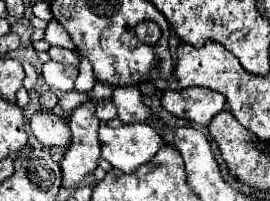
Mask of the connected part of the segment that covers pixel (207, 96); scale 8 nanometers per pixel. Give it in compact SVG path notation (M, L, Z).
M193 86L185 90L167 90L161 98L161 104L177 118L207 126L211 118L225 108L225 98L215 90Z

